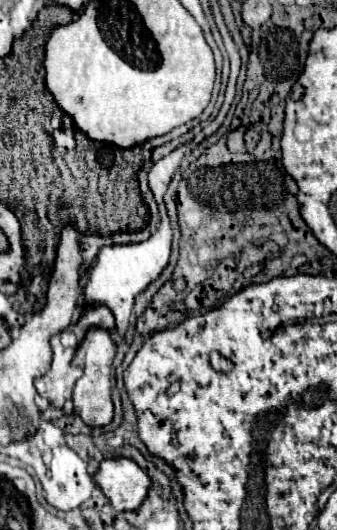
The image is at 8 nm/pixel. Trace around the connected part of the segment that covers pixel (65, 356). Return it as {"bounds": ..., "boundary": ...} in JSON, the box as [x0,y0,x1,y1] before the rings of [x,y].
{"bounds":[35,335,82,407],"boundary":[[[60,335],[52,337],[52,365],[48,373],[35,381],[37,393],[50,401],[54,407],[62,407],[70,397],[76,379],[82,376],[82,369],[74,369],[70,365],[74,349],[64,349],[60,343]]]}

